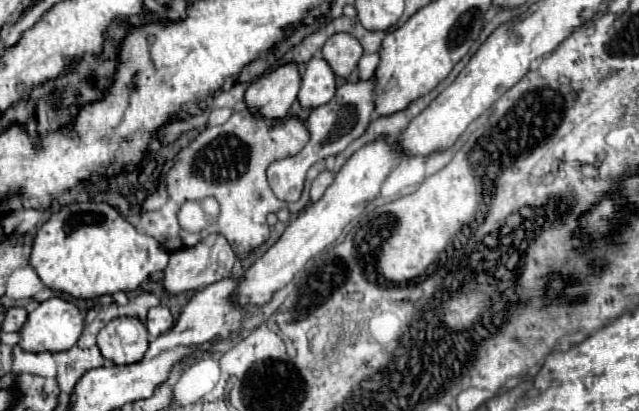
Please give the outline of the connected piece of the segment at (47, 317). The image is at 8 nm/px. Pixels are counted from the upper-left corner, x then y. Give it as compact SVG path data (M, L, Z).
M54 296L46 302L40 302L28 314L28 322L24 322L24 330L20 330L20 334L18 334L20 336L18 346L22 350L28 350L28 352L64 352L64 350L70 350L82 334L84 318L86 318L86 312L78 310L72 302L66 302L58 296Z

